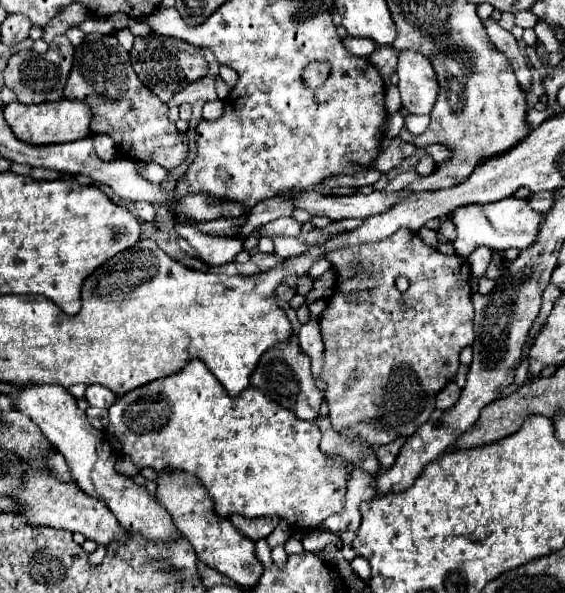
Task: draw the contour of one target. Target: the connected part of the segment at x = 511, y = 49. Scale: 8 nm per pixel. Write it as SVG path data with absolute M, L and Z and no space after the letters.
M488 17L488 19L484 21L484 29L486 29L490 41L496 45L496 49L502 51L502 53L508 57L508 61L510 61L510 65L512 65L512 69L514 69L514 75L516 75L516 79L518 79L518 83L520 83L522 87L530 87L530 83L532 83L530 71L526 69L524 55L522 55L518 43L516 43L516 39L512 37L512 33L506 31L506 29L502 29L492 17Z

